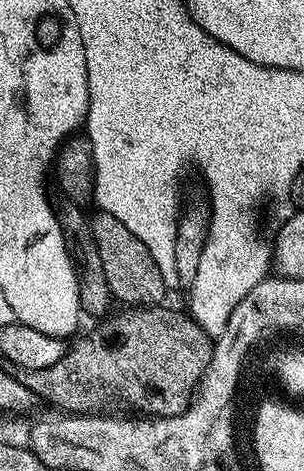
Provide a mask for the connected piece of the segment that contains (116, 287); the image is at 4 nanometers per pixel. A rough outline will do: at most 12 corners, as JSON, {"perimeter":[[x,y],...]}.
{"perimeter":[[113,215],[90,218],[116,302],[166,302],[153,255]]}

